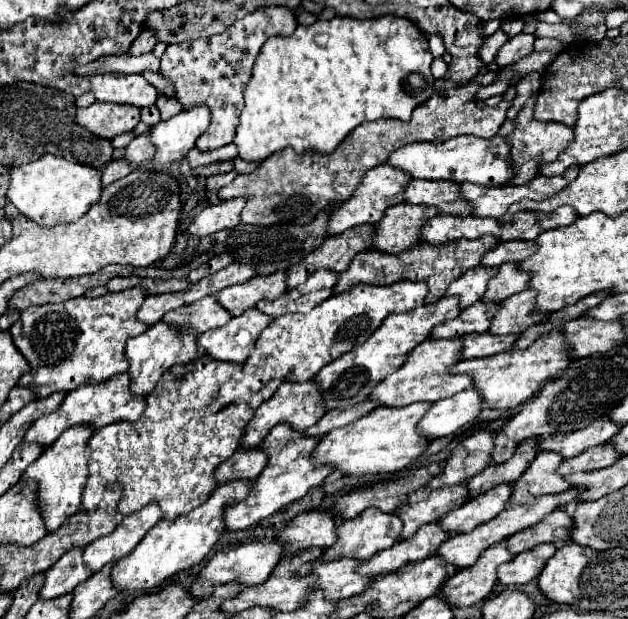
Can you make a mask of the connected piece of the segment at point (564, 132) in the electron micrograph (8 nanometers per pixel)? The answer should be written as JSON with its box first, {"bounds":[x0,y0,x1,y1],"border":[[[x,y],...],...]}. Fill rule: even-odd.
{"bounds":[505,97,573,185],"border":[[[535,97],[529,99],[529,103],[523,105],[519,115],[515,117],[515,131],[505,137],[505,141],[511,145],[511,169],[513,169],[513,179],[509,185],[523,185],[529,179],[537,175],[537,157],[543,153],[547,155],[557,155],[563,151],[571,141],[573,141],[573,129],[561,123],[541,123],[533,117],[533,107],[535,107]]]}

